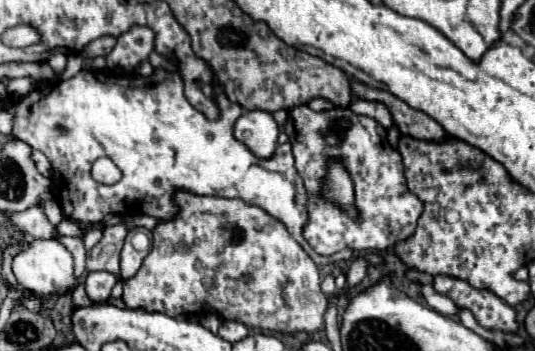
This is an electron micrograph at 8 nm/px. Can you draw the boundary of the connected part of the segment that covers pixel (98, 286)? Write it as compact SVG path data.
M95 271L95 273L87 275L87 279L85 279L85 291L87 291L87 295L89 295L89 299L93 303L107 301L109 295L111 295L111 289L115 287L117 281L119 281L119 277L113 275L113 273Z

